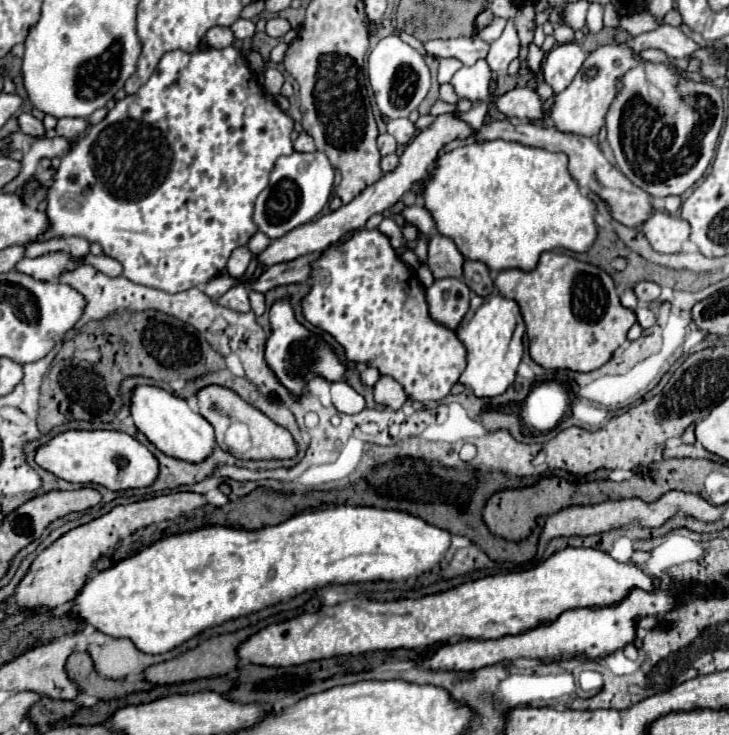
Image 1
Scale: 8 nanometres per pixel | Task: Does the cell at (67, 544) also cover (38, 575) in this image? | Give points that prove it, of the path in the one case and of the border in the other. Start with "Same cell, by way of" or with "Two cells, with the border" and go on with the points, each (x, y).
Same cell, by way of (62, 568)

